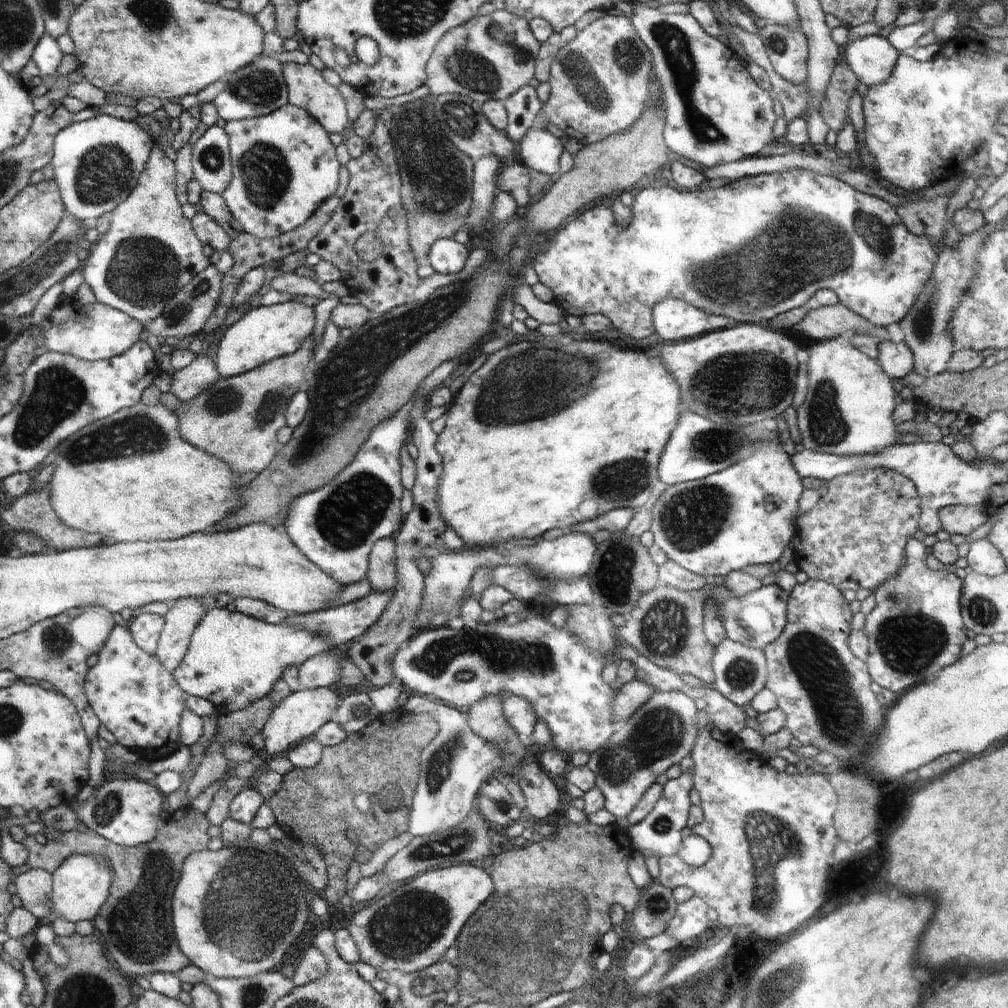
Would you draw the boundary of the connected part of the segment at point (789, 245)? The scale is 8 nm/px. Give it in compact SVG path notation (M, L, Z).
M804 169L802 172L784 171L771 175L756 175L731 181L725 186L710 188L703 186L693 191L678 190L673 183L667 186L651 186L644 188L635 194L635 201L631 206L632 222L626 228L620 228L614 220L614 213L610 202L598 204L582 212L574 220L565 224L550 242L546 242L540 249L532 253L529 264L538 275L539 282L545 284L553 292L553 303L570 316L582 318L586 315L600 313L607 316L614 328L618 328L622 334L628 334L632 338L648 338L655 332L654 327L654 304L662 298L680 298L688 304L694 305L708 315L724 315L725 317L740 320L740 322L760 322L770 320L777 315L784 314L787 310L802 306L813 294L822 288L830 289L836 293L839 303L849 311L855 312L873 325L886 327L888 324L900 322L907 314L916 297L923 290L924 283L931 277L938 248L927 238L912 234L895 208L885 199L875 197L862 192L856 192L852 186L831 175L814 174L814 171Z

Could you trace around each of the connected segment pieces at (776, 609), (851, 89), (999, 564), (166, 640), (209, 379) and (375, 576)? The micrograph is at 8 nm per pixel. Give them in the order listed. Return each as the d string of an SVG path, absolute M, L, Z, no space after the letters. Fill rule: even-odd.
M706 580L704 589L708 592L706 605L715 605L719 609L727 638L743 645L763 649L774 642L783 633L787 623L787 600L789 593L784 592L778 585L761 585L760 588L743 596L733 596L720 580Z
M844 57L838 58L831 82L827 84L826 96L817 104L820 116L836 133L842 130L845 118L849 118L848 101L856 91L857 82L857 76Z
M987 538L972 541L969 546L966 560L972 571L995 577L1007 570L1002 554Z
M196 597L178 599L169 605L155 655L171 673L182 662L195 628L207 615L207 610Z
M212 353L195 358L186 368L172 374L170 392L182 402L194 399L218 379L218 368Z
M394 537L379 540L370 554L367 579L374 591L392 591L397 585Z

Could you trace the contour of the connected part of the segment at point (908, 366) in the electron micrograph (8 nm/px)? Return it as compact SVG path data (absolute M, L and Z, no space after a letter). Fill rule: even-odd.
M904 341L879 343L878 361L890 378L904 379L912 371L912 358L910 347Z

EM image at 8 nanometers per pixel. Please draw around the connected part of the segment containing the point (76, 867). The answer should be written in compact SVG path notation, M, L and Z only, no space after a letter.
M75 854L65 858L51 874L55 916L63 916L77 923L79 920L94 920L103 908L110 894L114 872L104 859L94 855Z

